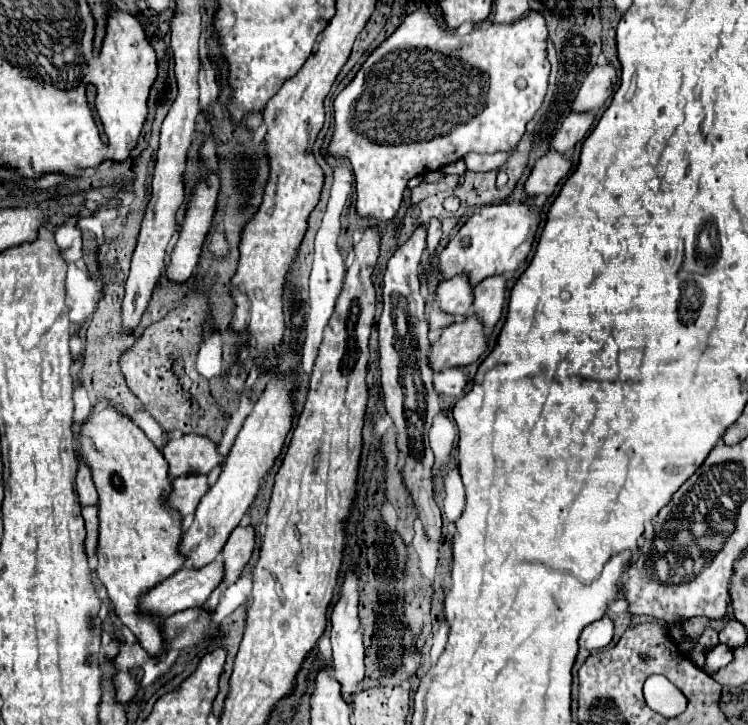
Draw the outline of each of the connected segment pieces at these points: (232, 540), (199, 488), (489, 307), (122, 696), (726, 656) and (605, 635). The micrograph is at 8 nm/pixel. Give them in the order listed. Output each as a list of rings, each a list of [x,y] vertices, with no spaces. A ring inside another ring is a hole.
[[[250,526],[234,528],[234,532],[230,534],[230,538],[228,538],[228,542],[222,548],[222,554],[220,554],[222,564],[224,564],[224,578],[222,578],[220,586],[212,592],[210,600],[204,604],[204,610],[208,610],[208,612],[216,610],[216,604],[220,600],[220,592],[224,588],[228,588],[232,582],[236,582],[242,568],[250,560],[252,548],[254,548],[254,530]]]
[[[184,474],[172,480],[172,490],[166,504],[178,510],[182,516],[194,514],[200,498],[206,494],[208,484],[202,474]]]
[[[490,276],[482,280],[478,286],[474,286],[472,290],[474,294],[472,310],[486,332],[490,332],[502,316],[504,288],[506,288],[506,280],[502,276]]]
[[[118,672],[112,676],[114,696],[120,706],[124,706],[136,694],[136,678],[130,672]]]
[[[718,644],[710,650],[706,650],[706,660],[704,660],[704,670],[706,672],[718,672],[732,660],[732,650],[726,644]]]
[[[608,616],[596,620],[594,624],[588,624],[582,634],[580,634],[580,648],[582,650],[602,650],[610,644],[614,634],[614,626],[612,620]]]

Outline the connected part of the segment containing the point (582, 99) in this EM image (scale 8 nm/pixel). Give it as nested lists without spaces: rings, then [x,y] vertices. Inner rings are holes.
[[[610,64],[596,66],[582,82],[582,86],[572,102],[572,112],[600,110],[606,104],[606,100],[612,96],[614,84],[616,84],[616,70]]]

